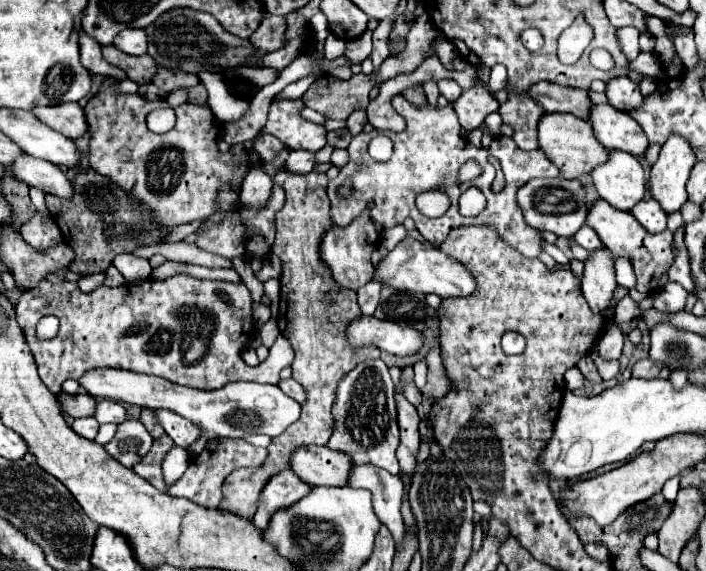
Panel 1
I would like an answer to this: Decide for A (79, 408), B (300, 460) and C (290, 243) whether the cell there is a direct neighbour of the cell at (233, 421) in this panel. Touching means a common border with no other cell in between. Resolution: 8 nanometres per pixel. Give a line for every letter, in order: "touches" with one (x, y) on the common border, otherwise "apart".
A: touches (92, 395)
B: apart
C: touches (291, 423)

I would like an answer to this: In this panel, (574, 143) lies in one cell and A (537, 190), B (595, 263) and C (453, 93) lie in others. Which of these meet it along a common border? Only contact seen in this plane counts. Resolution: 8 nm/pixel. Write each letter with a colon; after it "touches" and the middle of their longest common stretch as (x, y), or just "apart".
A: touches (568, 178)
B: apart
C: apart

